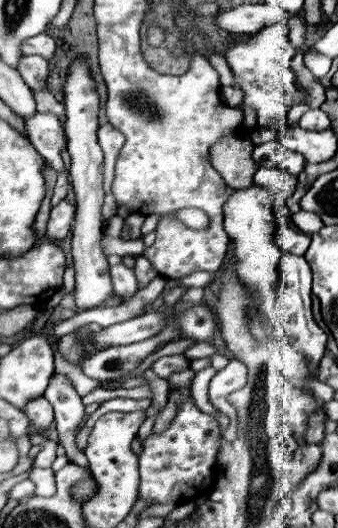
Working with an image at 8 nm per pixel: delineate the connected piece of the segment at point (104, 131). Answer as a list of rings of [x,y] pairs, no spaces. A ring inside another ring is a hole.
[[[101,125],[99,127],[99,145],[105,153],[105,179],[103,179],[103,189],[105,193],[111,191],[111,183],[113,183],[113,167],[115,167],[115,159],[125,143],[125,137],[121,131],[117,131],[113,125]]]

